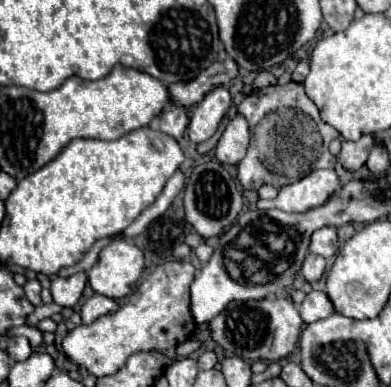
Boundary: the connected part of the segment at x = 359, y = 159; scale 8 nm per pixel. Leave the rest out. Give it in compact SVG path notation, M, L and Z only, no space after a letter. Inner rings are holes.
M362 135L358 141L344 141L338 161L346 171L358 171L366 163L366 157L372 147L374 139L370 135Z

